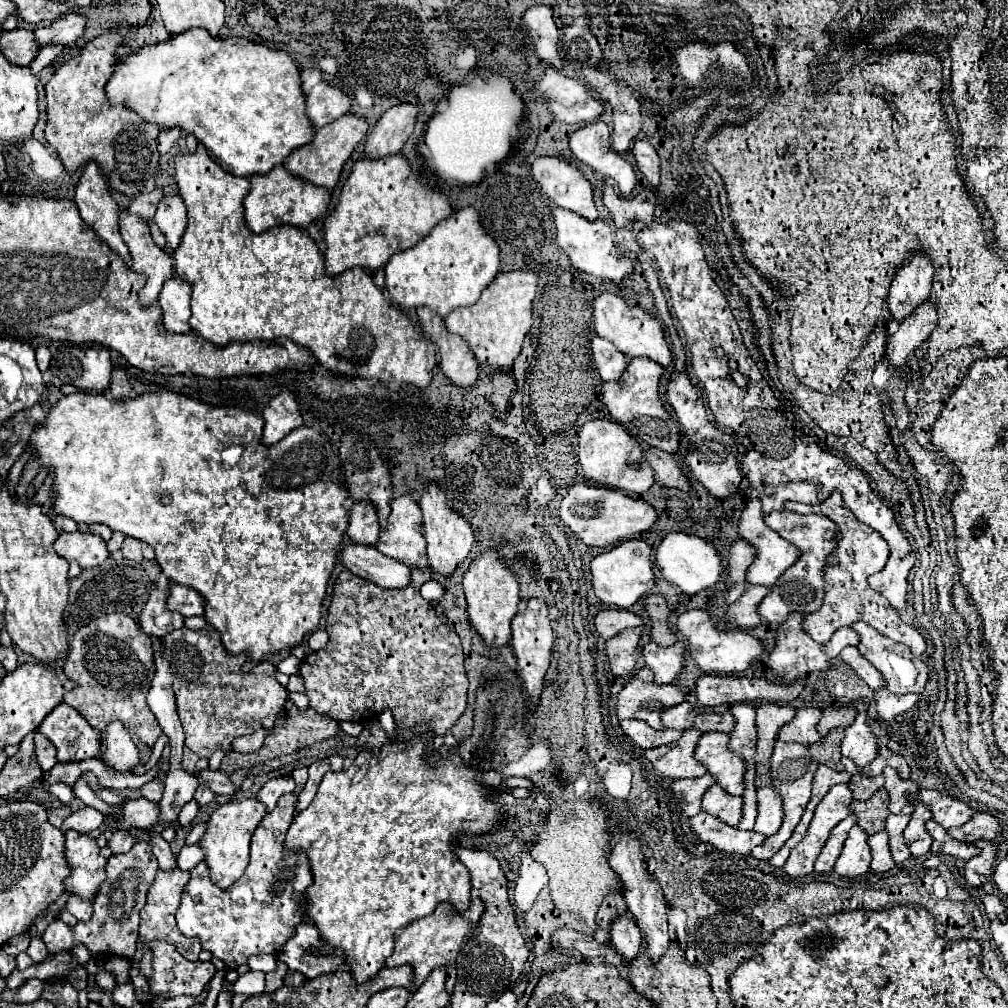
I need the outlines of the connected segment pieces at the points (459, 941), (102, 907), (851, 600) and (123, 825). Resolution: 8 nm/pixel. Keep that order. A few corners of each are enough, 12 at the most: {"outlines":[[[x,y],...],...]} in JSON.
{"outlines":[[[440,904],[394,936],[388,968],[412,966],[414,992],[424,978],[446,970],[470,940],[484,906],[464,912]],[[146,840],[110,856],[92,918],[54,920],[48,952],[136,952],[158,862]],[[786,502],[838,526],[824,602],[802,628],[826,642],[862,620],[922,656],[926,640],[866,578],[888,560],[886,540],[844,506]],[[146,798],[124,800],[106,814],[112,830],[144,830],[158,820]]]}

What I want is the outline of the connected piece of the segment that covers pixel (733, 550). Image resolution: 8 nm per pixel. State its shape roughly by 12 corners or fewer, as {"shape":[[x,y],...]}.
{"shape":[[736,540],[728,552],[726,604],[736,602],[746,586],[744,574],[756,550]]}

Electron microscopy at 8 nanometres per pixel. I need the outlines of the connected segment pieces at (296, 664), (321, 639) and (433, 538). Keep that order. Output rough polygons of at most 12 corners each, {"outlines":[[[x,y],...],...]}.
{"outlines":[[[292,654],[278,664],[284,674],[296,674],[300,660]],[[326,630],[308,636],[310,650],[322,650],[328,642]],[[446,494],[420,496],[428,566],[452,576],[474,532]]]}

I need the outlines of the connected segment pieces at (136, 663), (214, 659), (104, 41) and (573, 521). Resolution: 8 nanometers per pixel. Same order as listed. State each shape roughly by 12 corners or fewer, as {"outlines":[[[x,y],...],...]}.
{"outlines":[[[128,614],[72,636],[64,702],[150,746],[150,636]],[[220,634],[162,638],[194,754],[210,758],[262,726],[288,692]],[[104,34],[46,84],[46,140],[64,168],[96,162],[112,190],[154,188],[160,128],[104,86]],[[572,486],[560,520],[606,548],[640,536],[656,510],[624,492]]]}

